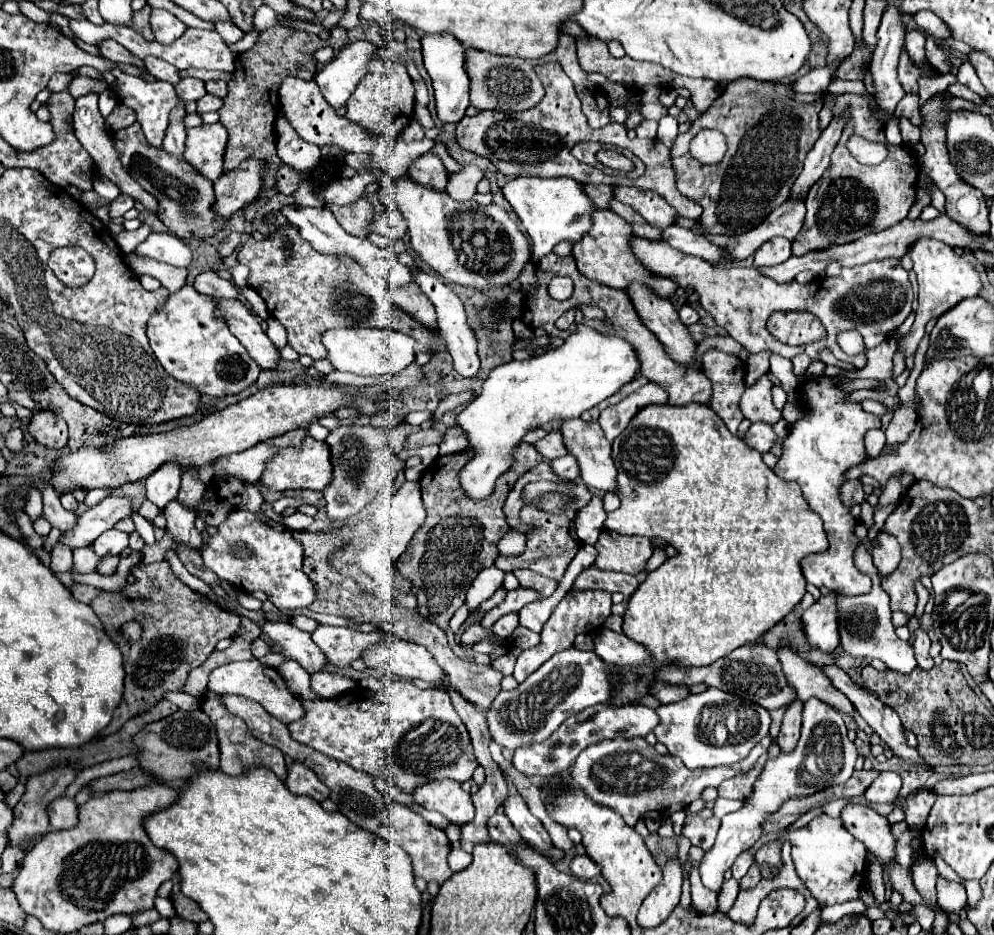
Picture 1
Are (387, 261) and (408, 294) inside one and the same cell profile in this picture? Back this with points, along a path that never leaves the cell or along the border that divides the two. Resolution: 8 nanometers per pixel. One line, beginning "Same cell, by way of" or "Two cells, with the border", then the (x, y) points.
Two cells, with the border (397, 290), (398, 288), (403, 287), (403, 285), (410, 283), (412, 280)

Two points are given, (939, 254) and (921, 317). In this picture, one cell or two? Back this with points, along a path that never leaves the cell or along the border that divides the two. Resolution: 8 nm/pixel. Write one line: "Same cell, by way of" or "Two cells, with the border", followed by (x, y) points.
Same cell, by way of (942, 287)

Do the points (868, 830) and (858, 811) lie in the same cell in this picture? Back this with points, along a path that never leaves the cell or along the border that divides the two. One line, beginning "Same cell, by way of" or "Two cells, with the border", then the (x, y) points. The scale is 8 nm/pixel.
Same cell, by way of (862, 821)

